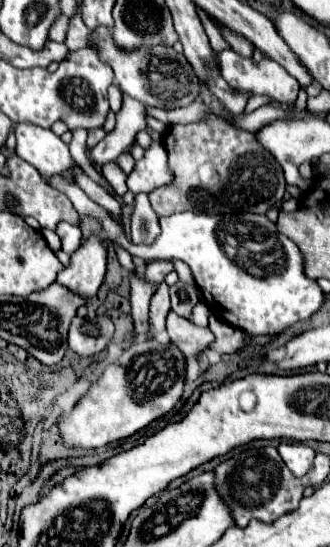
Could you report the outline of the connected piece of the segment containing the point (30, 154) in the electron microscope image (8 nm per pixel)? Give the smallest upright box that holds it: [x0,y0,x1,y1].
[17,123,75,177]

